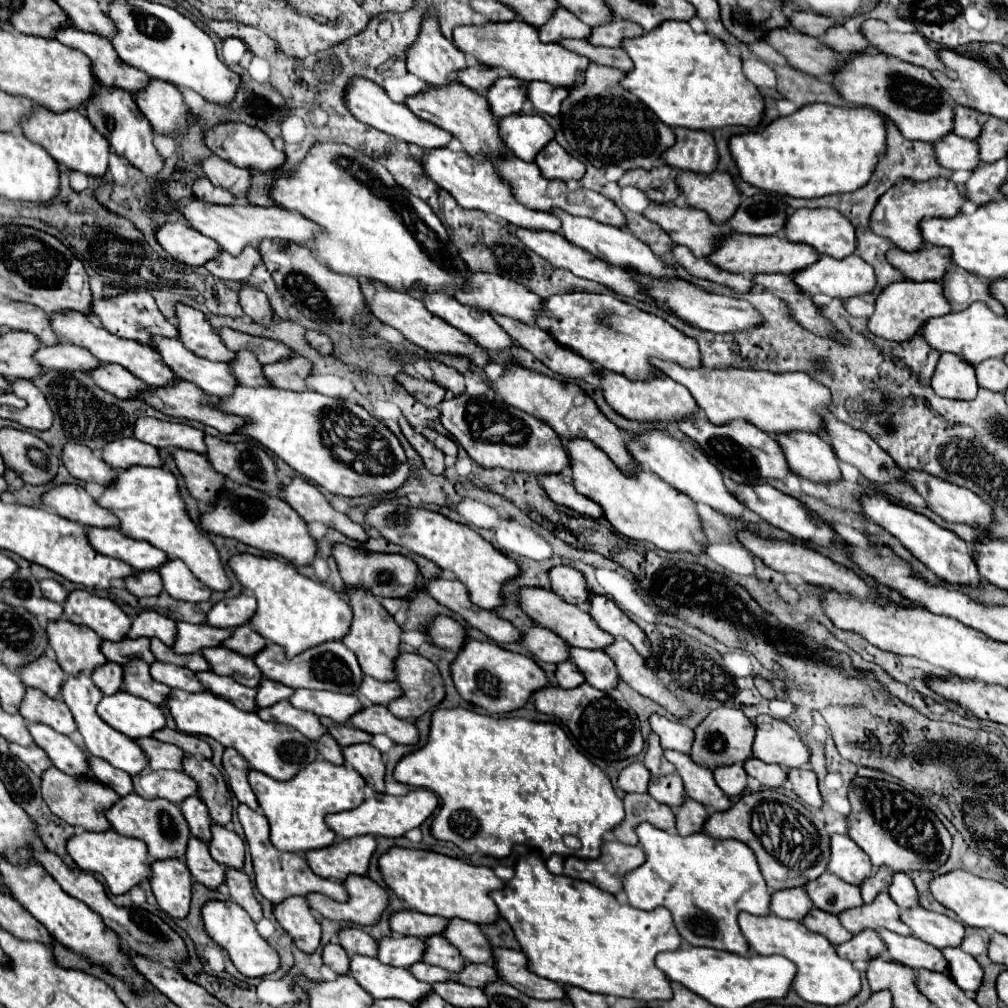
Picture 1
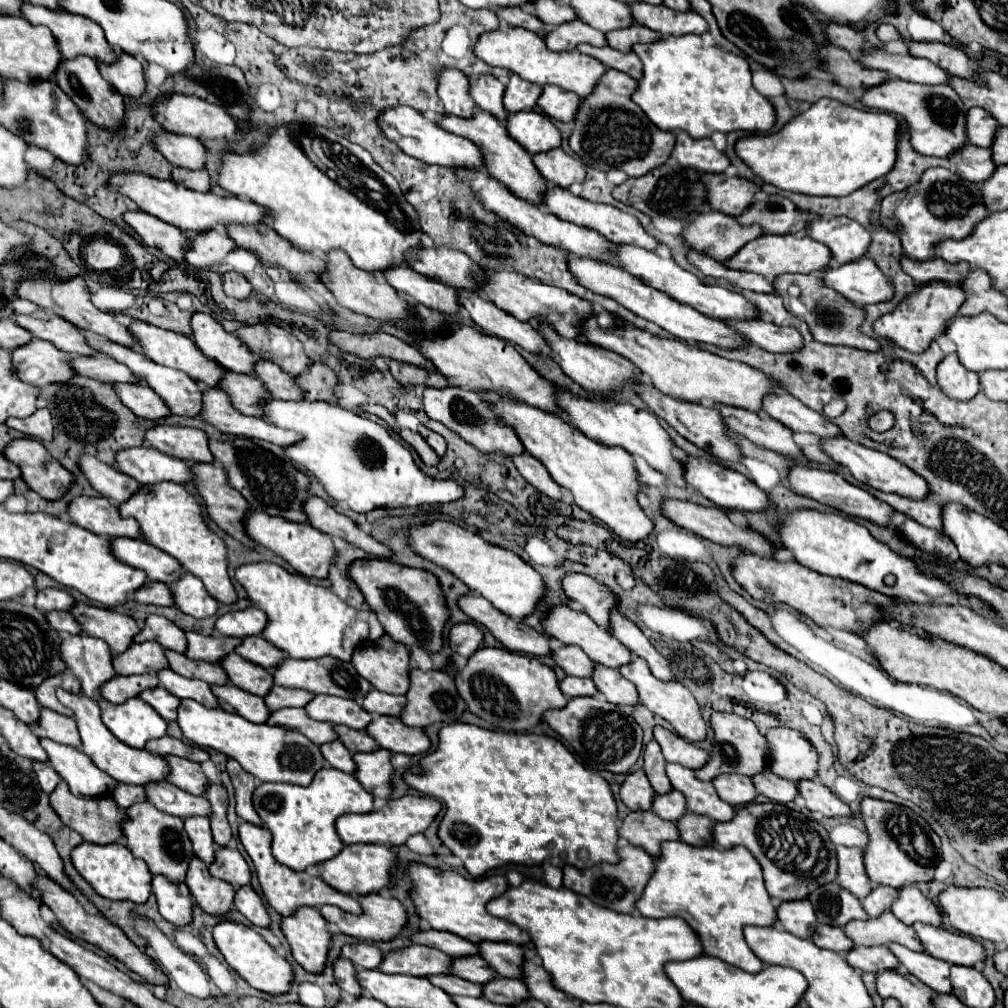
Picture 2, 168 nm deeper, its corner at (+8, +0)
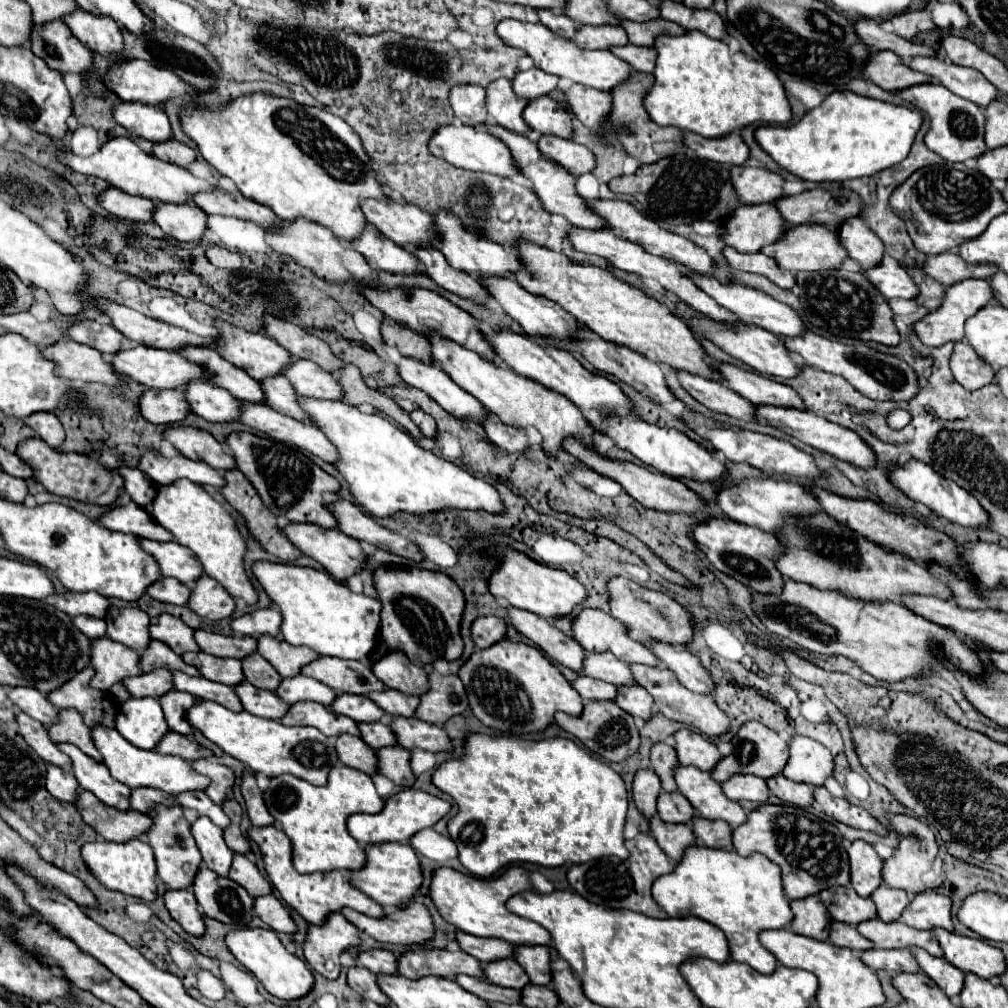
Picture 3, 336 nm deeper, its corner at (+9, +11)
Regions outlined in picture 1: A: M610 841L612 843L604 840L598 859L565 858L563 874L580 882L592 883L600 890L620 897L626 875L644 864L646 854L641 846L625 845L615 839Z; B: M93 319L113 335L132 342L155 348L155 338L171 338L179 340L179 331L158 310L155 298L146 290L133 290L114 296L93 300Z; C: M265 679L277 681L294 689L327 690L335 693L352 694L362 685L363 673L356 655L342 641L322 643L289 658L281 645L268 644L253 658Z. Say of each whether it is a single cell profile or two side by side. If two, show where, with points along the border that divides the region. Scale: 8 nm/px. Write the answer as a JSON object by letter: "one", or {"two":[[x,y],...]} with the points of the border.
{"A":"one","B":"one","C":"one"}

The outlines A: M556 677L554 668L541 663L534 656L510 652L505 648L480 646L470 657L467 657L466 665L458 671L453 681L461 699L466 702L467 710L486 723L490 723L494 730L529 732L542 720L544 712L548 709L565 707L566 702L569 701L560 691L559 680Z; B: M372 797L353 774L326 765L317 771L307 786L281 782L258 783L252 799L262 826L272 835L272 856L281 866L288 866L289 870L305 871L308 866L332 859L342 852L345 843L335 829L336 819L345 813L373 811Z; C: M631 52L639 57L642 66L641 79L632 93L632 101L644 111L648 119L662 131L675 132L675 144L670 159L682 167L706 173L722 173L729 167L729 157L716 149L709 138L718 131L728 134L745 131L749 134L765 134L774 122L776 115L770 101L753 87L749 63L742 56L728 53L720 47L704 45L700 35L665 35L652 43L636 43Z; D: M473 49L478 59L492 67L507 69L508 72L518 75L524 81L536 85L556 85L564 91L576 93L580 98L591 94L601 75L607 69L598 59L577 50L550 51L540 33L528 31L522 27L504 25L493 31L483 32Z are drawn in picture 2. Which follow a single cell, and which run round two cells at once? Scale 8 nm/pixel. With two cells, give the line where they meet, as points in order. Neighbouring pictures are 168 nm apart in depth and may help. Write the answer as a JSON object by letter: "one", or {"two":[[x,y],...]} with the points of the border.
{"A":"one","B":"one","C":{"two":[[675,132],[680,129],[694,138],[708,138]]},"D":"one"}

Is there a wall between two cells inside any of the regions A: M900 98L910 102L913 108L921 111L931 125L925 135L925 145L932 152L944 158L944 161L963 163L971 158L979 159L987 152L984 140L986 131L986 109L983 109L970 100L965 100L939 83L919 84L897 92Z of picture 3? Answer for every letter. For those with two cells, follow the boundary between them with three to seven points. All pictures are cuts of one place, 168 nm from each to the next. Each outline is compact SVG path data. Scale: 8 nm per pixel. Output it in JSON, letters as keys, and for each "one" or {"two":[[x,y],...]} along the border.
{"A":"one"}

